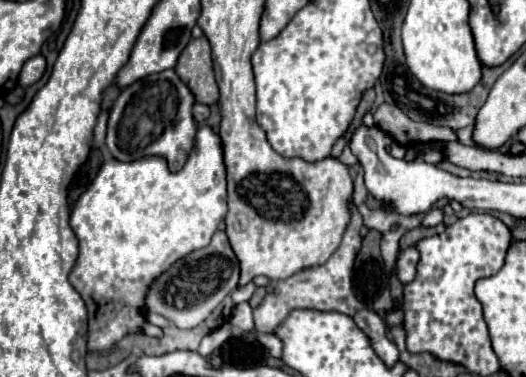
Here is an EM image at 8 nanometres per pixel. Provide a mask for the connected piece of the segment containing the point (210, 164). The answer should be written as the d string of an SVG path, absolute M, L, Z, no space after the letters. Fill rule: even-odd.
M204 126L204 128L198 130L196 144L192 148L190 158L184 164L184 168L180 172L176 172L176 174L172 174L166 168L166 162L162 158L142 158L142 160L134 160L134 162L118 162L118 160L106 162L100 168L98 176L88 186L88 190L76 200L76 204L72 208L72 216L70 216L70 226L76 232L78 242L80 242L80 254L78 254L78 262L76 262L74 270L70 272L70 284L82 296L82 300L86 302L86 308L90 310L90 316L94 318L94 320L88 320L88 352L100 352L100 354L108 356L108 352L112 352L112 348L116 348L116 344L124 336L128 336L128 334L140 334L142 332L142 326L148 322L146 316L144 316L144 310L146 310L144 308L144 296L148 296L148 284L152 284L152 280L156 280L156 276L160 276L162 272L166 272L174 262L178 262L186 254L208 246L212 234L218 230L218 224L224 220L224 216L226 216L226 168L224 168L224 162L222 162L220 138L208 126Z

